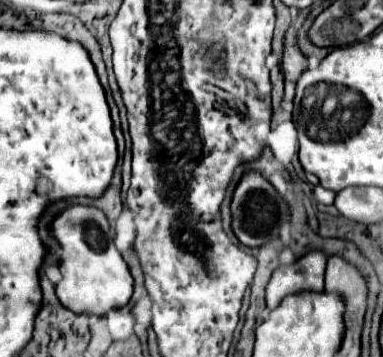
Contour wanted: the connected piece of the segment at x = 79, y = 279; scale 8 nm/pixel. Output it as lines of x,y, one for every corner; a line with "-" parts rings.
71,203
51,225
51,233
61,247
59,271
63,279
55,285
55,293
63,307
75,313
105,315
111,309
121,309
133,293
133,277
121,253
115,249
115,231
109,227
107,215
93,205

